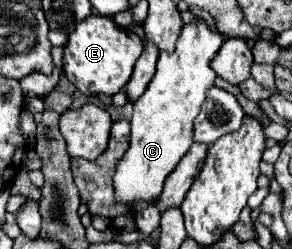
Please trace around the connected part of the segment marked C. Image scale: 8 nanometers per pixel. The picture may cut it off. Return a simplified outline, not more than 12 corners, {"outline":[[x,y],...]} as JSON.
{"outline":[[198,18],[134,104],[116,204],[156,202],[224,38]]}

